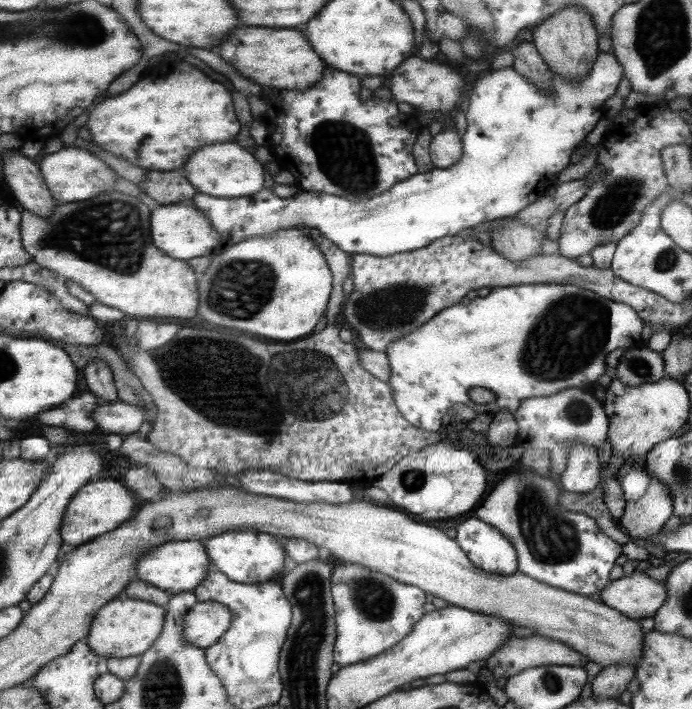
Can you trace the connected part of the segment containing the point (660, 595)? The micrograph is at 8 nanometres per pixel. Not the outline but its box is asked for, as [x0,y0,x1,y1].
[599,570,667,620]

